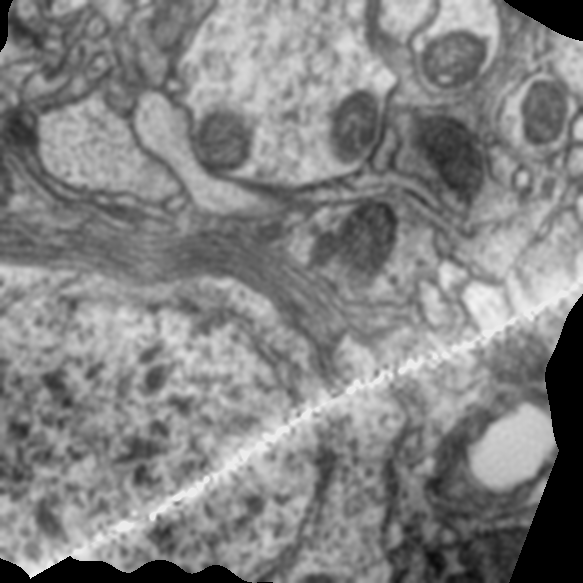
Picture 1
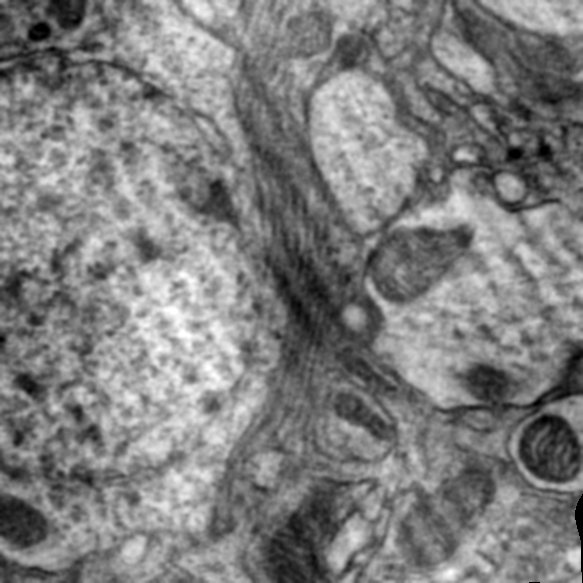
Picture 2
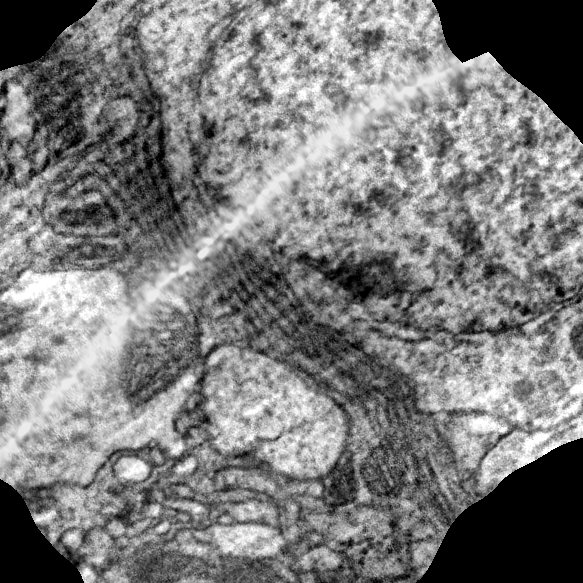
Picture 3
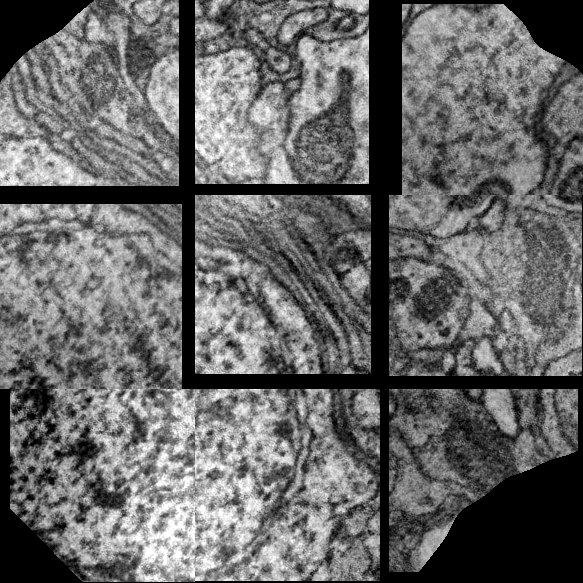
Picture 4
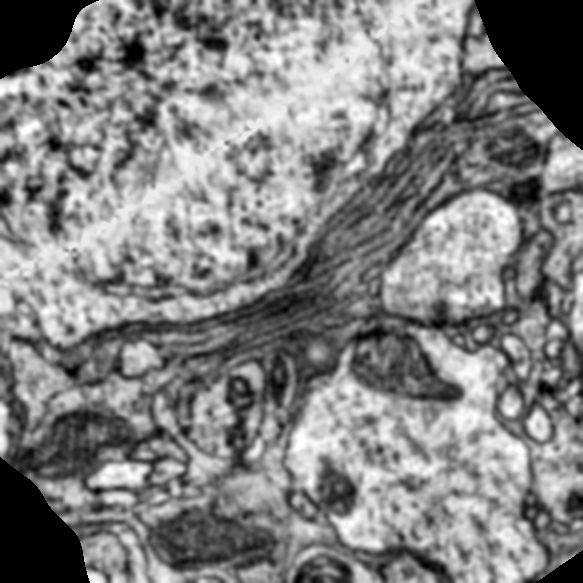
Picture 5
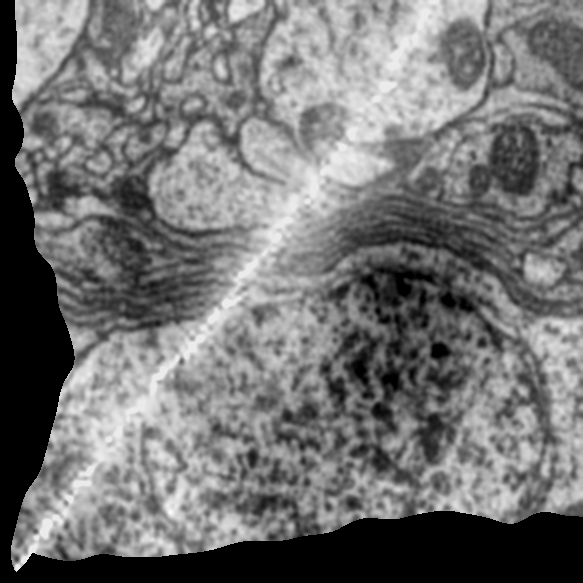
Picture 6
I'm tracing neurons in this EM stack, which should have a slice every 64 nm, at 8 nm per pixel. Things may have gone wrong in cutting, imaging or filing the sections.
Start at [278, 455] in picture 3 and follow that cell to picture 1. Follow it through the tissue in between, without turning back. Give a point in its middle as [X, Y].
[89, 147]

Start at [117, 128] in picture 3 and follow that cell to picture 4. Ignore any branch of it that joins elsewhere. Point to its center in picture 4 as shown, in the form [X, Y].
[370, 413]

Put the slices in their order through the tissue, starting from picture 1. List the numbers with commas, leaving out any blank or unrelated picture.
1, 6, 4, 5, 2, 3

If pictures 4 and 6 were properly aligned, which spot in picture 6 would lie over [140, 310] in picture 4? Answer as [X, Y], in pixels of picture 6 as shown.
[306, 342]

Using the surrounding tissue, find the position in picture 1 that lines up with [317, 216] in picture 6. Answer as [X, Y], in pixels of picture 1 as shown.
[166, 228]

